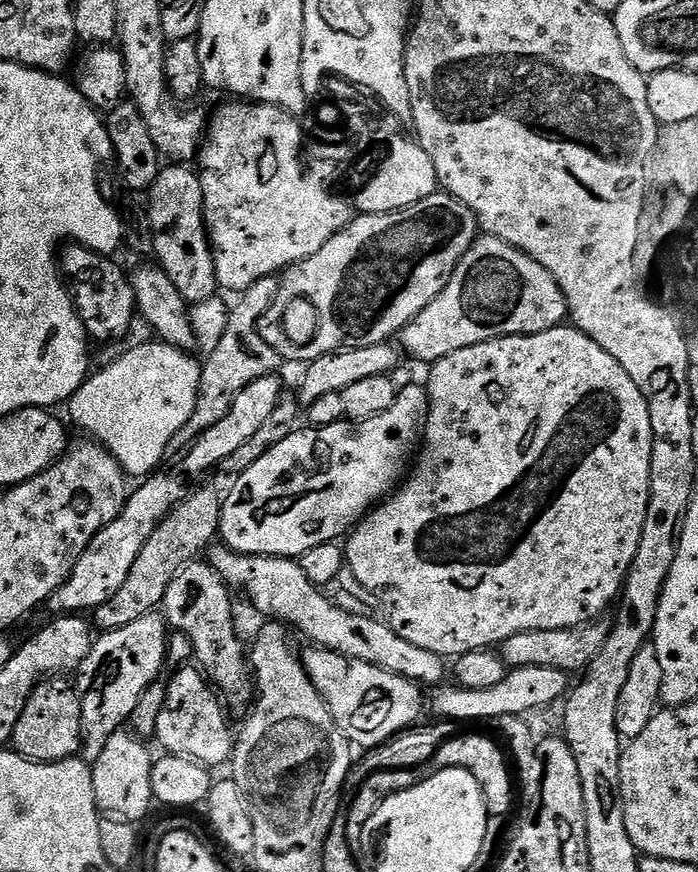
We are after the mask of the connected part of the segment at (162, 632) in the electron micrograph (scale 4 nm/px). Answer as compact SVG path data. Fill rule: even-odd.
M160 614L143 616L138 622L130 622L130 626L122 626L113 632L106 632L95 637L90 654L81 662L74 676L74 687L80 693L80 709L82 710L82 734L80 735L80 751L85 764L91 766L106 750L106 742L115 732L121 731L131 721L134 710L140 705L142 694L152 684L161 679L160 671L168 657L168 641L170 629Z

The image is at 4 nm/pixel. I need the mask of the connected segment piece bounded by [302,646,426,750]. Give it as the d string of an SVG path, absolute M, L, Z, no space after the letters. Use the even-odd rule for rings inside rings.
M312 646L309 649L302 656L304 670L326 702L338 730L353 745L361 744L361 749L367 750L386 744L393 736L413 727L424 708L426 712L426 696L420 693L423 692L421 685L378 666L370 666L370 662L348 660L329 648Z

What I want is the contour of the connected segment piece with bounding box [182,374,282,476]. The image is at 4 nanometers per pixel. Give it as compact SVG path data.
M273 374L250 382L250 386L246 386L246 390L242 390L238 398L234 398L230 406L230 414L226 414L222 422L218 422L210 430L202 433L191 448L183 453L184 468L190 475L200 476L211 468L219 469L224 460L230 458L230 454L234 454L234 450L239 450L244 443L250 442L250 438L254 438L254 434L258 434L258 430L266 423L266 418L270 418L274 406L278 406L280 401L282 389L278 377L279 375Z

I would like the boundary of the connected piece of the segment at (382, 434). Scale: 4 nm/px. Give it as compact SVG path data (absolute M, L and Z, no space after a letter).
M412 384L409 388L401 387L394 406L390 406L390 410L382 410L382 414L374 418L355 422L345 418L330 426L304 426L290 433L282 442L278 442L278 446L262 454L254 466L235 477L233 484L236 485L229 490L228 496L226 492L220 505L219 539L233 552L240 552L244 556L289 558L299 558L306 554L306 550L314 550L314 546L339 541L340 535L343 537L351 533L401 483L421 443L427 418L428 393L421 385L419 388Z

